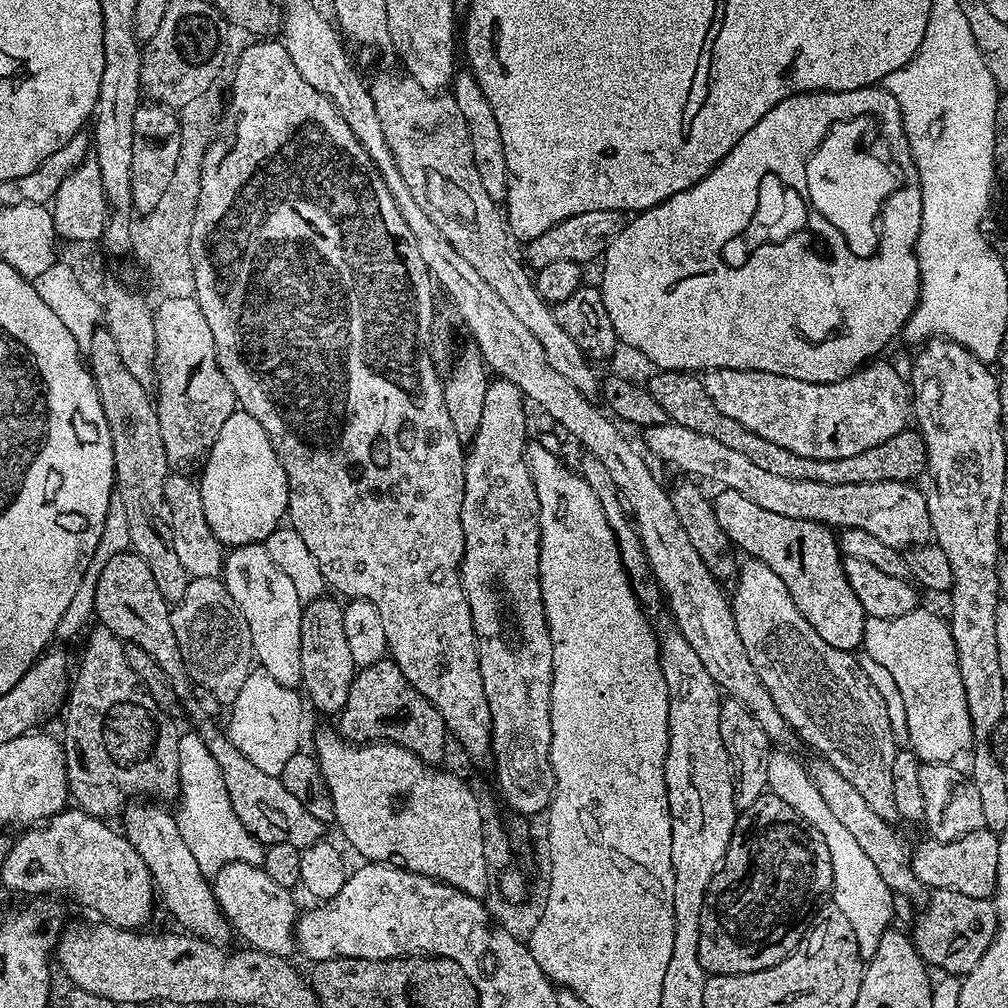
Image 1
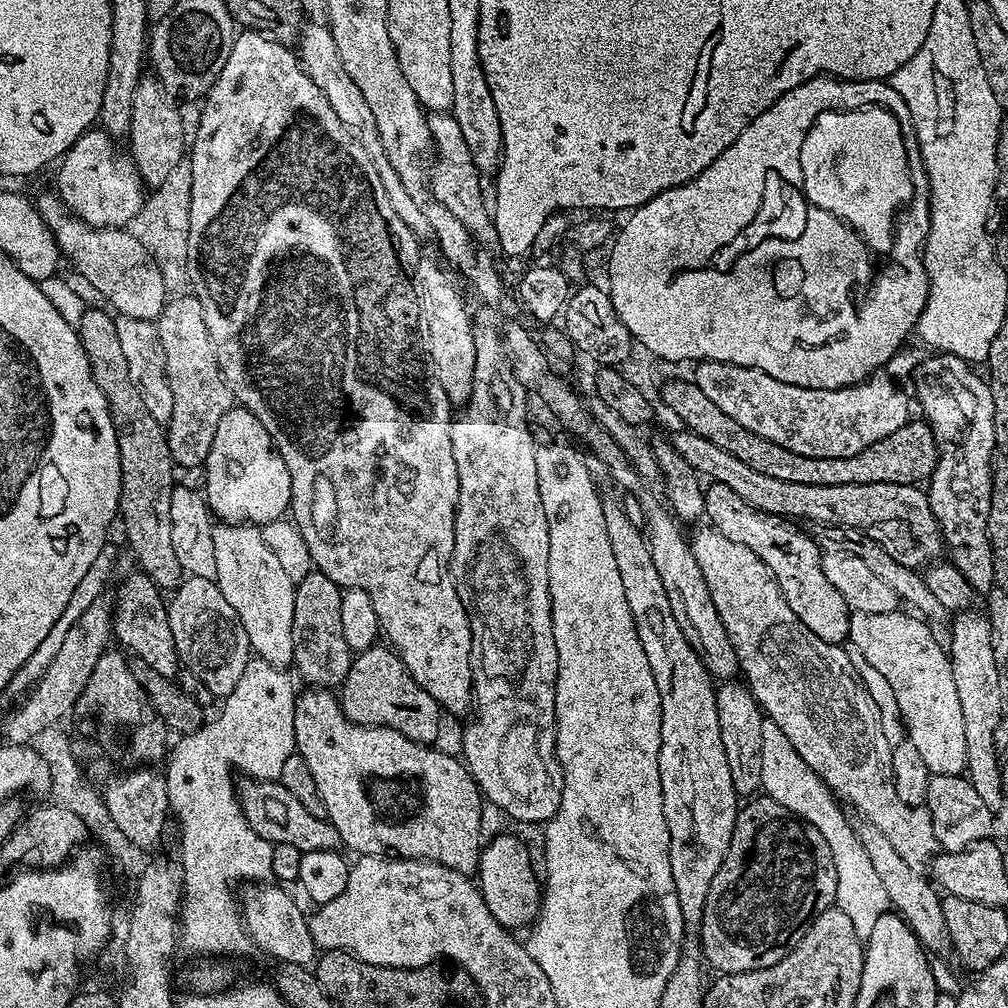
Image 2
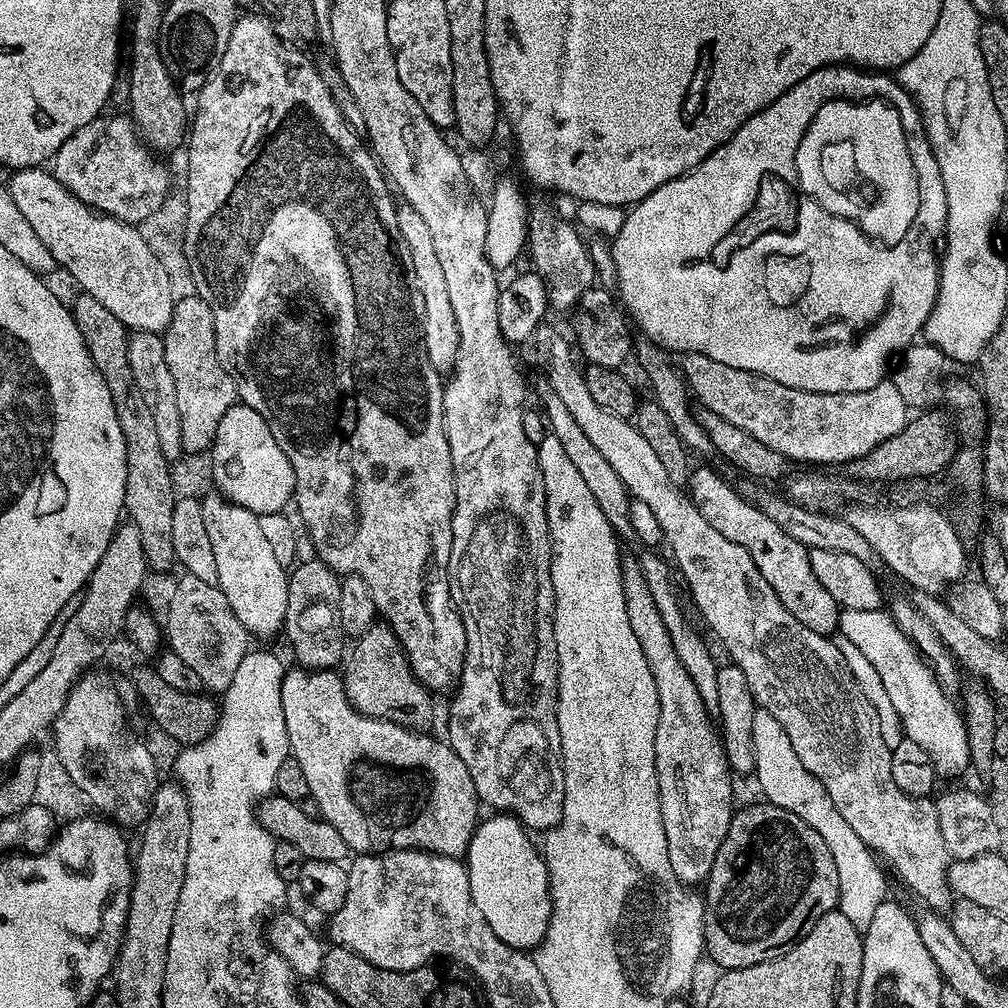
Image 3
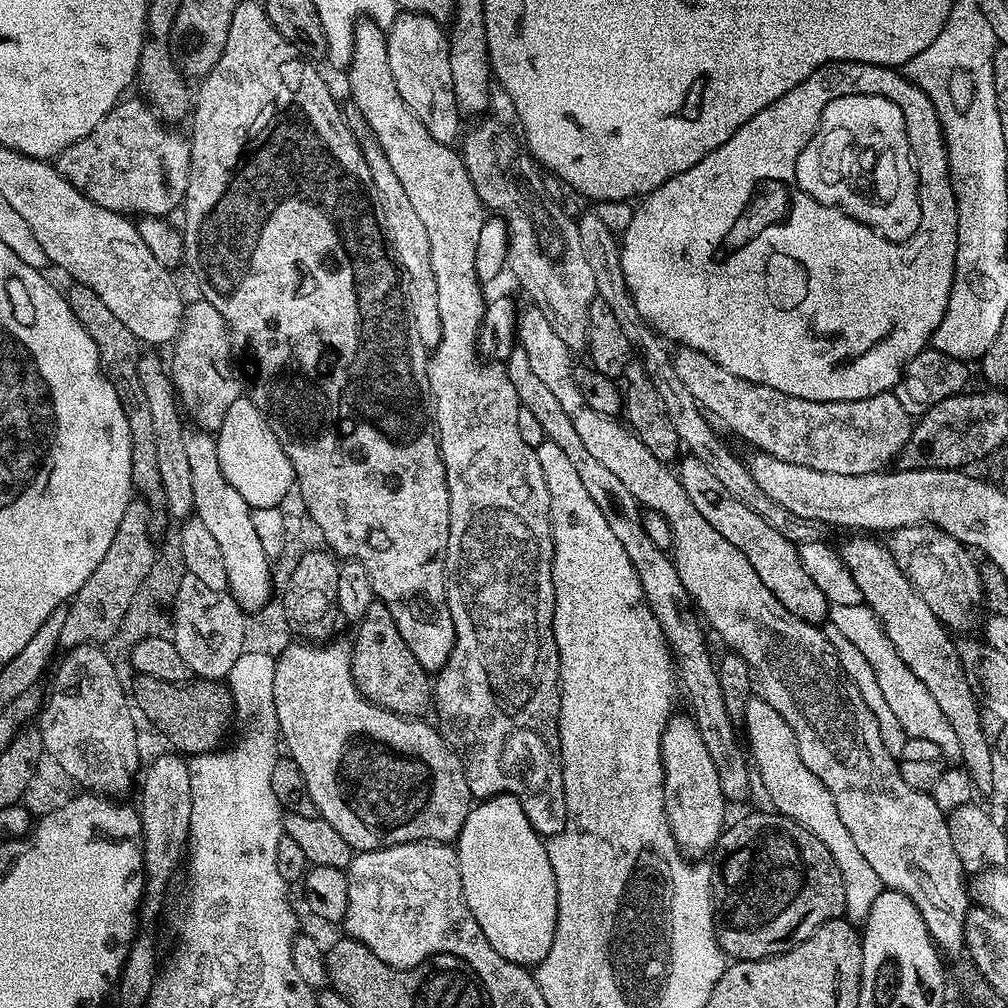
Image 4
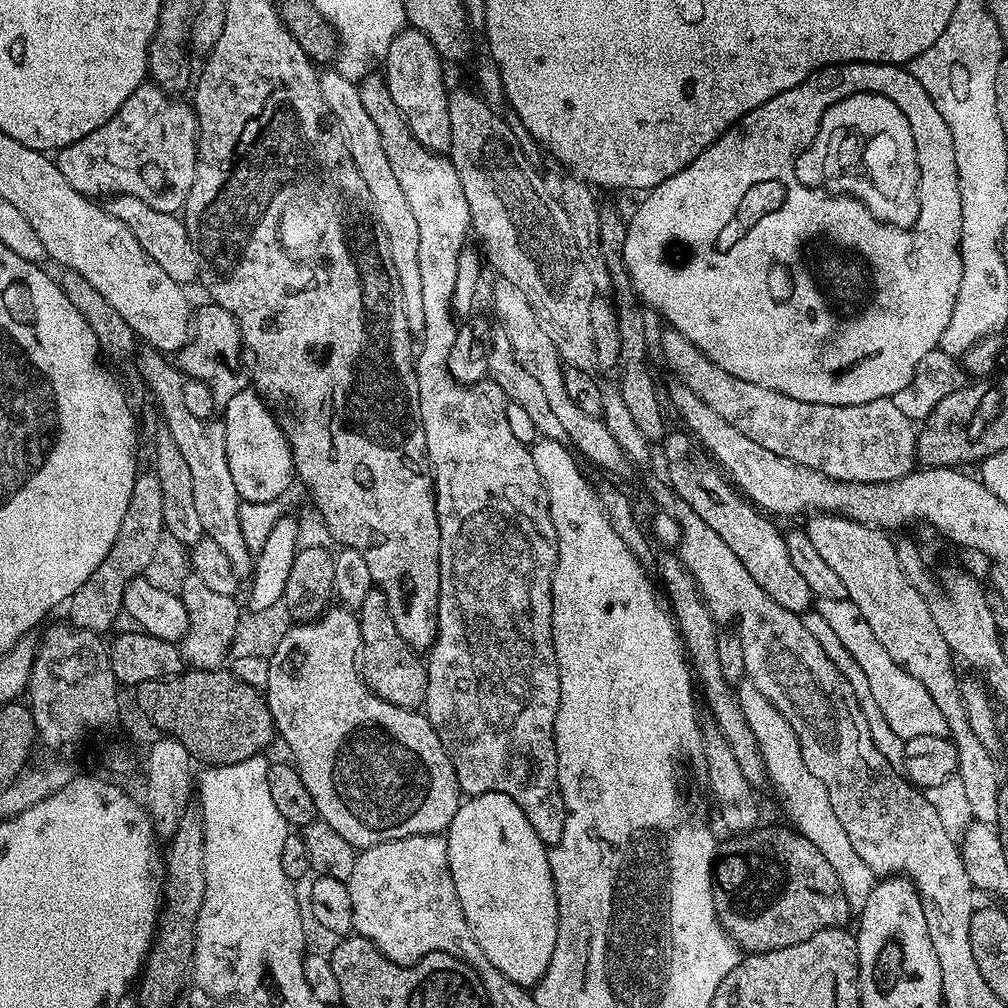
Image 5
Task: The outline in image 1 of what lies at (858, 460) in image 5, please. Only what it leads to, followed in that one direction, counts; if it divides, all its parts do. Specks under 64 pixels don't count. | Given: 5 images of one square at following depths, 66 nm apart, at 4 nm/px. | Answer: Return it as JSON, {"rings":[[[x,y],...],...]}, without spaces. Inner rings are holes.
{"rings":[[[869,362],[833,384],[802,382],[798,378],[786,378],[782,374],[729,368],[713,368],[703,373],[702,379],[706,394],[714,398],[714,406],[718,406],[722,414],[734,418],[734,422],[742,422],[746,430],[754,430],[754,434],[761,438],[775,442],[785,450],[794,450],[794,454],[802,454],[802,458],[851,458],[854,454],[862,454],[862,450],[870,450],[870,446],[878,446],[878,442],[886,442],[886,438],[894,438],[894,434],[905,431],[907,424],[904,423],[910,420],[909,381],[900,377],[900,372],[894,365],[876,363],[880,362]]]}

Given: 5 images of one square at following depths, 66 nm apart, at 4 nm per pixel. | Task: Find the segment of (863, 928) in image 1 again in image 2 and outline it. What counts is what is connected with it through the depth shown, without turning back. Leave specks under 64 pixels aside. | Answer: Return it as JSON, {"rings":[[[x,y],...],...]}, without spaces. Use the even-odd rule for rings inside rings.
{"rings":[[[767,718],[762,724],[762,778],[760,785],[765,795],[782,806],[786,806],[786,810],[790,810],[801,820],[814,826],[814,830],[818,830],[818,834],[822,834],[822,838],[826,838],[826,846],[830,846],[830,854],[834,854],[834,870],[838,870],[836,904],[850,917],[850,923],[854,926],[854,934],[858,934],[858,938],[862,942],[866,942],[870,938],[870,933],[874,930],[878,918],[882,918],[884,913],[889,911],[890,905],[886,889],[883,888],[882,881],[878,878],[878,873],[874,870],[869,855],[862,848],[862,842],[854,824],[852,828],[851,822],[846,817],[840,816],[840,808],[835,804],[837,801],[834,799],[833,792],[820,781],[820,775],[814,770],[810,770],[810,766],[806,766],[806,762],[802,762],[802,754],[798,754],[794,750],[781,728],[773,720]]]}

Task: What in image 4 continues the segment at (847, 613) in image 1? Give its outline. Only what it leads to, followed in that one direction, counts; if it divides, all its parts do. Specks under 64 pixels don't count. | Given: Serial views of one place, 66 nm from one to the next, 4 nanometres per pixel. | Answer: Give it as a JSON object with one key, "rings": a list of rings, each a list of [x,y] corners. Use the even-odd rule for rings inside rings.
{"rings":[[[688,454],[679,464],[682,490],[686,490],[698,514],[702,514],[702,518],[706,518],[706,522],[710,522],[710,526],[714,526],[714,530],[726,538],[726,542],[738,546],[738,550],[746,554],[746,562],[754,566],[758,578],[762,578],[762,586],[766,586],[766,590],[770,590],[770,594],[774,594],[774,598],[778,598],[778,602],[782,602],[790,614],[802,618],[807,624],[823,625],[827,621],[830,605],[826,594],[822,594],[822,590],[818,590],[818,586],[810,579],[810,574],[806,574],[800,561],[799,547],[782,538],[782,534],[778,534],[770,522],[758,518],[750,506],[742,506],[742,502],[738,502],[738,498],[734,498],[734,494],[730,494],[730,490],[726,490],[726,486],[722,486],[722,482],[718,482],[716,475],[702,462],[698,462],[698,458]]]}

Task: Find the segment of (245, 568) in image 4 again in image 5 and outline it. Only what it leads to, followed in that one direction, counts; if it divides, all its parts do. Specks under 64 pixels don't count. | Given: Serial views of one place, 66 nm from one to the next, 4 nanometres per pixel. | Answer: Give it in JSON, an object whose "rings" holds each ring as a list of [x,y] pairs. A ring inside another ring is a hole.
{"rings":[[[147,346],[141,347],[138,352],[140,379],[144,381],[151,399],[152,396],[156,399],[156,404],[164,415],[163,427],[170,430],[170,436],[174,438],[178,451],[190,469],[194,503],[204,536],[222,546],[226,558],[230,558],[230,566],[234,566],[238,575],[242,578],[251,577],[254,553],[246,546],[246,538],[242,538],[242,526],[238,526],[238,510],[242,501],[234,486],[234,478],[230,475],[230,462],[226,462],[226,430],[223,419],[216,417],[215,420],[208,416],[212,395],[207,386],[187,376],[173,361],[171,364],[168,360],[171,359],[163,352]]]}

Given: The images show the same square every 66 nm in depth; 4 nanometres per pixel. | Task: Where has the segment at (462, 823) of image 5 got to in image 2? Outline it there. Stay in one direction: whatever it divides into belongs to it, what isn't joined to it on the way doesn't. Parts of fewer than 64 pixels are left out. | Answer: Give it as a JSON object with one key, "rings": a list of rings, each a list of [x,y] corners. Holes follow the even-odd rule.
{"rings":[[[496,836],[483,845],[478,869],[478,887],[490,914],[509,930],[531,925],[540,912],[542,884],[538,872],[532,869],[532,856],[528,848],[516,836]]]}

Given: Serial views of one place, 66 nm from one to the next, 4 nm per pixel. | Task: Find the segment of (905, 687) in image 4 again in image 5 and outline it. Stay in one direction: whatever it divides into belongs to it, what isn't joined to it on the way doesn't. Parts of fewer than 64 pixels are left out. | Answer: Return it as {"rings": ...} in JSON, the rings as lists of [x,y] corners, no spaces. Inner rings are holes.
{"rings":[[[817,599],[814,611],[822,614],[822,618],[834,629],[836,636],[841,640],[842,646],[850,650],[854,662],[858,662],[859,668],[866,674],[866,679],[870,682],[870,691],[874,694],[872,700],[878,702],[886,722],[890,722],[890,730],[894,730],[898,738],[906,741],[910,738],[918,738],[918,734],[948,736],[948,723],[942,710],[934,706],[934,698],[930,698],[930,690],[926,690],[926,686],[922,686],[918,678],[911,676],[905,668],[894,662],[894,658],[890,658],[890,654],[886,654],[886,650],[882,650],[882,642],[874,638],[874,630],[870,630],[866,618],[862,618],[858,606],[854,606],[852,600]]]}

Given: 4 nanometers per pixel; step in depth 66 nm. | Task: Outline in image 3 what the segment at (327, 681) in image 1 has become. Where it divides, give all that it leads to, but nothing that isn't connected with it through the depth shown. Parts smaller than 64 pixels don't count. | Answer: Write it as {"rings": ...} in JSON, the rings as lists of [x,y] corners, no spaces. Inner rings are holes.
{"rings":[[[319,558],[297,563],[288,572],[286,618],[282,632],[288,635],[288,644],[296,655],[295,663],[301,668],[332,670],[345,659],[346,635],[339,620],[340,583],[341,577]]]}

